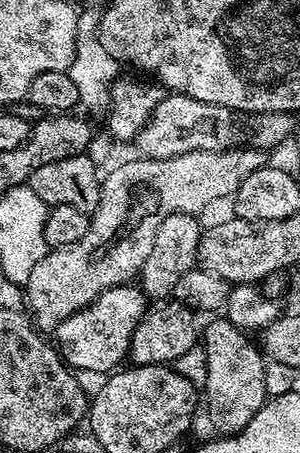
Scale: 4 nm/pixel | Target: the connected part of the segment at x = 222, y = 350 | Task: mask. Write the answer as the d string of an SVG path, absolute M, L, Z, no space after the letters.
M226 318L214 320L202 330L208 418L214 432L221 437L240 434L268 398L264 384L266 362L261 351L253 343L247 343L248 338L245 331L230 324Z

